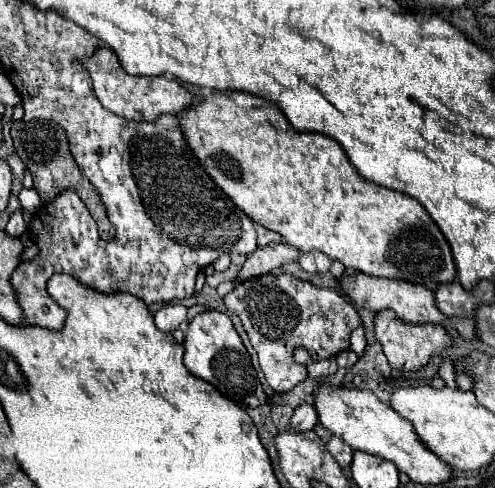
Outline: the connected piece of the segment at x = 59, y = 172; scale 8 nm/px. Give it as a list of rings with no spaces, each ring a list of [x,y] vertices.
[[[16,120],[16,122],[12,122],[12,132],[10,134],[12,134],[18,156],[22,158],[22,162],[26,164],[26,168],[34,176],[34,190],[40,194],[42,202],[50,202],[62,190],[68,190],[68,188],[76,190],[78,196],[82,198],[82,202],[88,206],[94,220],[98,222],[100,236],[104,240],[110,240],[114,236],[114,226],[108,220],[106,206],[102,204],[102,198],[98,196],[98,190],[90,184],[90,180],[86,180],[82,176],[82,170],[74,162],[74,158],[70,154],[70,148],[68,148],[66,132],[52,120],[30,120],[30,122]]]

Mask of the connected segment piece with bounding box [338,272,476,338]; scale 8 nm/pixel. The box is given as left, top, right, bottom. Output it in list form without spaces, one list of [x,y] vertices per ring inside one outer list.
[[[358,272],[354,276],[342,274],[342,278],[338,280],[338,290],[344,292],[344,296],[350,298],[352,302],[356,302],[356,306],[360,306],[360,308],[366,308],[366,310],[372,310],[372,312],[380,312],[380,310],[390,308],[404,322],[410,322],[410,324],[432,322],[432,324],[440,324],[444,328],[456,328],[464,338],[476,338],[472,318],[448,318],[446,314],[442,314],[436,308],[434,294],[428,288],[420,286],[420,284],[412,284],[412,282],[406,282],[406,280],[376,278],[376,276],[368,276],[368,274]]]

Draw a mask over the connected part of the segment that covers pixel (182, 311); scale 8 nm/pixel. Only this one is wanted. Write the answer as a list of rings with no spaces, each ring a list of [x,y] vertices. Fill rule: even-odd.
[[[168,304],[154,314],[154,322],[162,332],[174,332],[186,320],[186,310],[184,304]]]

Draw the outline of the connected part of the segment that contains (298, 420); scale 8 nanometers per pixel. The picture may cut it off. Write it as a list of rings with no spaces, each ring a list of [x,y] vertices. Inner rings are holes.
[[[302,404],[294,410],[294,416],[290,420],[292,428],[298,430],[298,432],[308,432],[316,426],[318,422],[318,416],[316,416],[316,410],[310,406],[310,404]]]

